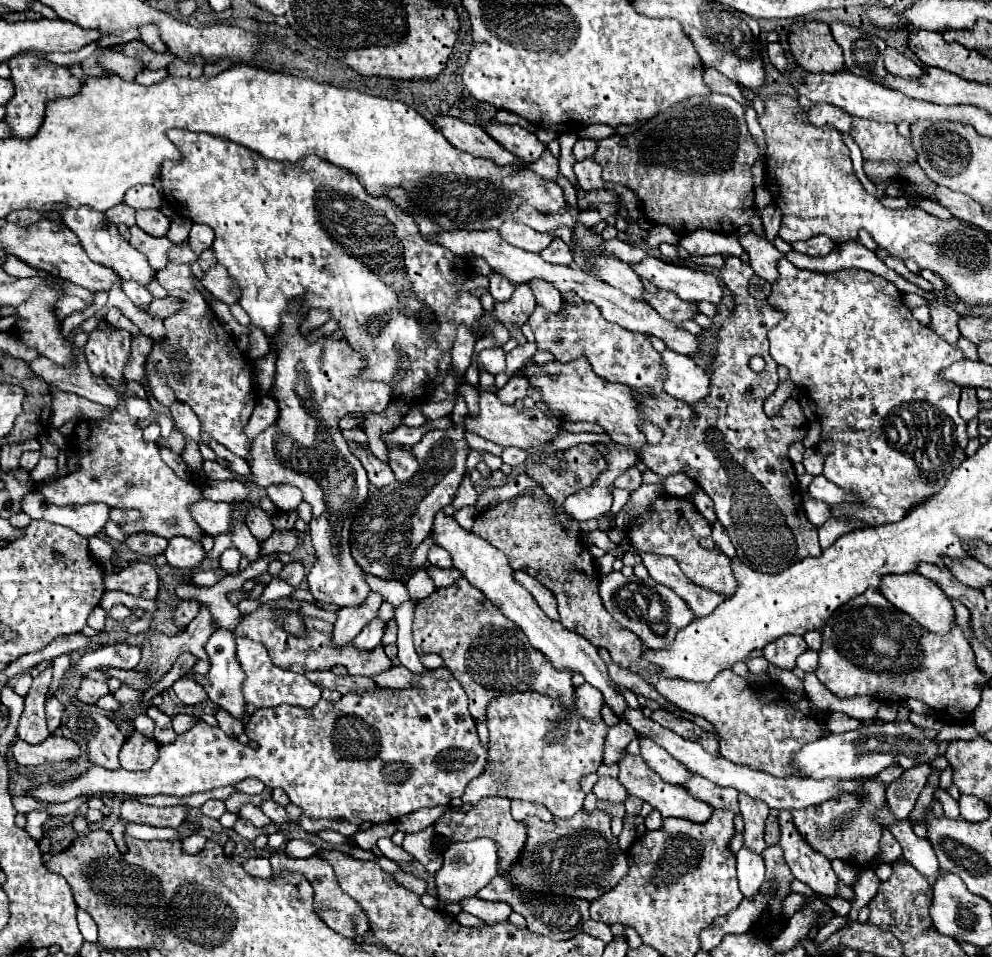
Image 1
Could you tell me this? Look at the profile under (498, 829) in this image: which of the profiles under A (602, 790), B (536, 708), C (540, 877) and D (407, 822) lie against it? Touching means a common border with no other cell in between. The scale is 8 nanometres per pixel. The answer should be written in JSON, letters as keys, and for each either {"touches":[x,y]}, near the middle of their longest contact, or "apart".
{"A":"apart","B":{"touches":[491,795]},"C":{"touches":[522,847]},"D":{"touches":[440,816]}}

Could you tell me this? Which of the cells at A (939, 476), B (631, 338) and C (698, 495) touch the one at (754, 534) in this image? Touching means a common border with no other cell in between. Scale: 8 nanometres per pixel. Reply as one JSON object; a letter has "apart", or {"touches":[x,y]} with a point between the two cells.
{"A":{"touches":[773,327]},"B":{"touches":[607,379]},"C":{"touches":[710,498]}}

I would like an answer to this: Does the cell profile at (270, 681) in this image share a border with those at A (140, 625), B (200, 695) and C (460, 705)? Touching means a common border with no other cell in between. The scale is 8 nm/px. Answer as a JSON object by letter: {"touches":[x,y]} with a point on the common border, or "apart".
{"A":"apart","B":"apart","C":{"touches":[289,705]}}

